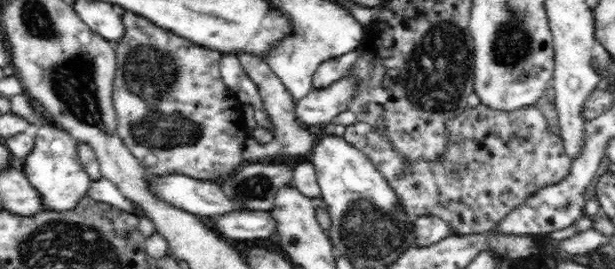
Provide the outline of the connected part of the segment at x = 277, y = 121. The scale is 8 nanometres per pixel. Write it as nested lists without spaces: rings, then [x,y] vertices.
[[[239,53],[236,56],[239,58],[247,76],[257,86],[259,96],[263,100],[263,111],[267,113],[267,117],[271,118],[274,125],[272,129],[274,137],[269,143],[261,145],[252,139],[248,139],[243,151],[243,159],[255,163],[258,159],[274,158],[277,155],[305,156],[310,154],[315,145],[313,143],[313,132],[310,132],[309,128],[296,118],[293,98],[281,79],[270,69],[266,61],[260,61],[256,55]]]

